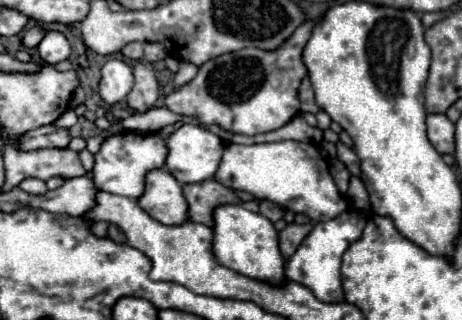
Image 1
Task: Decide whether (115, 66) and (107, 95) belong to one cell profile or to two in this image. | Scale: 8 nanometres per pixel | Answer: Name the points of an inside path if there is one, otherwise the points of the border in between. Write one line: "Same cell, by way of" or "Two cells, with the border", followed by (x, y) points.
Same cell, by way of (121, 91)

